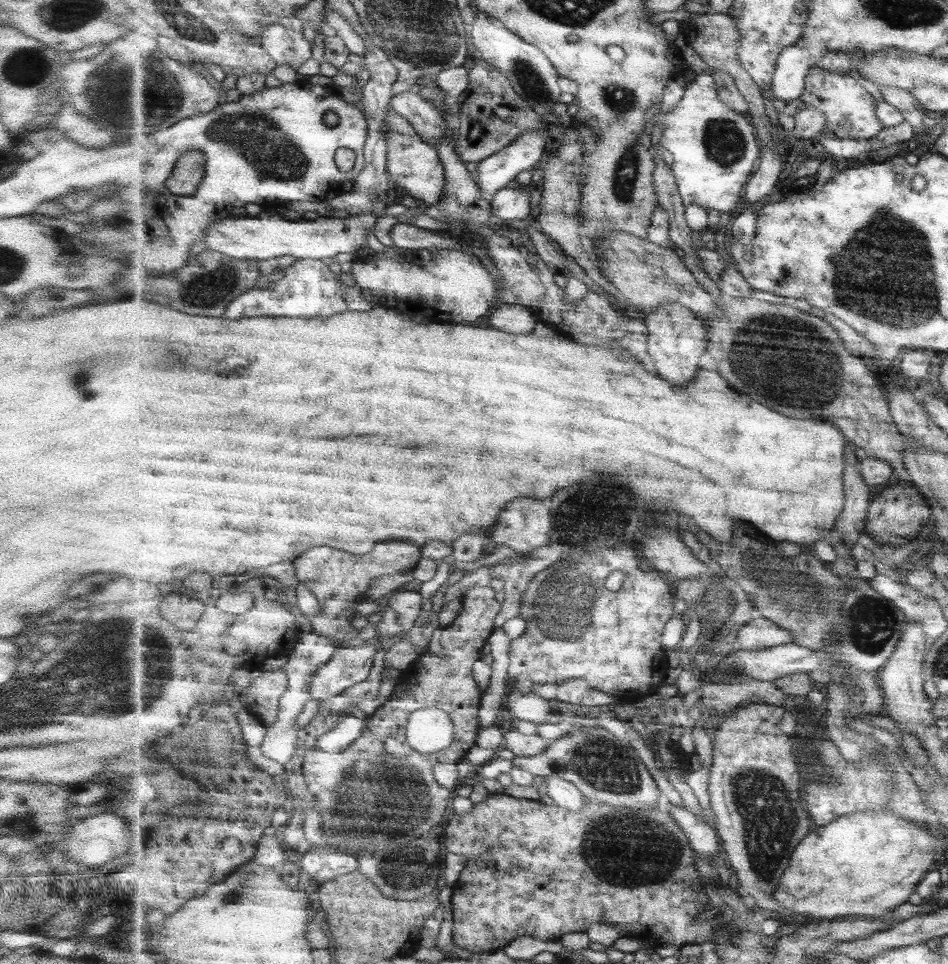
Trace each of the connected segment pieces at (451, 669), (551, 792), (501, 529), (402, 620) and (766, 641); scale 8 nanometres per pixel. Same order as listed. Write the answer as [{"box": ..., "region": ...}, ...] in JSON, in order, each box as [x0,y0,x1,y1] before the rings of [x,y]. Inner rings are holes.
[{"box":[302,586,502,856],"region":[[[476,586],[468,590],[462,599],[463,609],[453,623],[443,628],[441,634],[440,645],[447,654],[445,662],[443,657],[435,653],[423,653],[414,660],[411,668],[402,673],[410,677],[401,677],[390,699],[367,718],[363,734],[349,748],[337,754],[323,752],[317,748],[306,752],[302,772],[305,772],[309,792],[317,799],[322,816],[323,835],[329,837],[328,846],[337,846],[337,849],[347,850],[356,856],[365,850],[375,852],[386,850],[389,846],[412,842],[424,837],[431,828],[439,827],[438,824],[441,824],[451,802],[451,791],[434,777],[434,766],[459,763],[476,745],[482,729],[479,720],[482,691],[473,680],[473,664],[482,658],[483,652],[487,649],[489,636],[495,628],[494,620],[502,609],[502,603],[497,602],[495,593],[495,590],[488,586]],[[425,707],[439,707],[450,713],[456,728],[452,745],[431,754],[417,752],[407,744],[406,737],[411,713]]]},{"box":[543,775,588,811],"region":[[[559,775],[544,777],[543,791],[554,801],[553,804],[578,811],[588,800],[573,783]]]},{"box":[489,498,551,555],"region":[[[519,498],[501,514],[495,530],[489,530],[489,541],[506,544],[519,555],[533,554],[551,542],[551,513],[541,500]]]},{"box":[388,590,423,632],"region":[[[413,590],[393,592],[393,595],[388,601],[388,607],[396,615],[395,622],[401,626],[400,632],[411,630],[413,626],[416,626],[423,608],[423,599],[421,594]]]},{"box":[736,616,793,650],"region":[[[760,616],[743,624],[736,636],[736,650],[769,650],[775,646],[793,643],[792,634],[780,625]]]}]

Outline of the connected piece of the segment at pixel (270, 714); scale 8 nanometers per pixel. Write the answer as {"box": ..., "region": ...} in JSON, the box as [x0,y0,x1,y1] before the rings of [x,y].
{"box":[246,669,288,724],"region":[[[284,669],[265,671],[246,688],[247,704],[266,724],[279,718],[281,697],[288,689],[288,674]]]}

